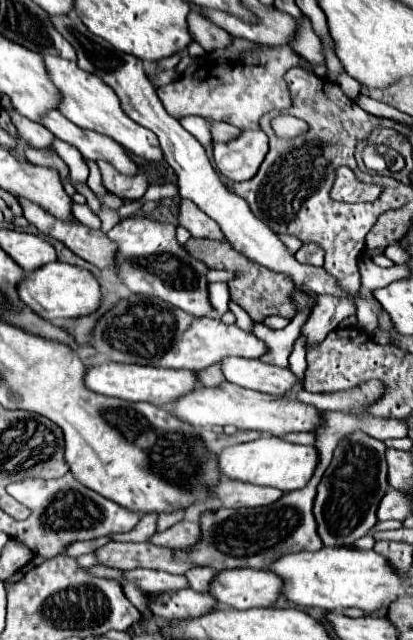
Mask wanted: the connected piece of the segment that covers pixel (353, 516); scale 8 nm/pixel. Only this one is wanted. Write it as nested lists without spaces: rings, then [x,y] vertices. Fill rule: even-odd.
[[[351,433],[335,449],[333,461],[317,487],[313,515],[317,519],[317,531],[323,545],[351,547],[359,537],[367,535],[377,523],[377,507],[387,489],[385,445],[379,439],[367,437],[365,433]]]

